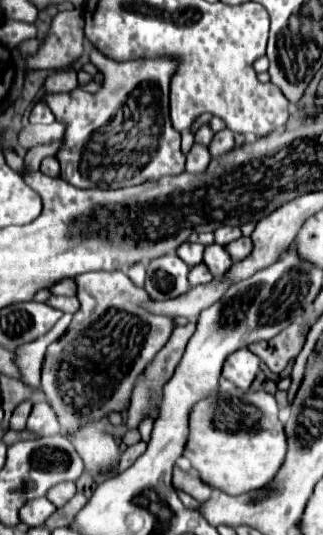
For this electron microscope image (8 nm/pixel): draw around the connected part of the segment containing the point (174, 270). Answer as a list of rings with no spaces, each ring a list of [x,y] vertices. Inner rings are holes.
[[[165,255],[165,257],[153,259],[147,267],[145,291],[155,301],[179,297],[191,289],[187,281],[187,273],[189,273],[189,267],[177,255]]]

